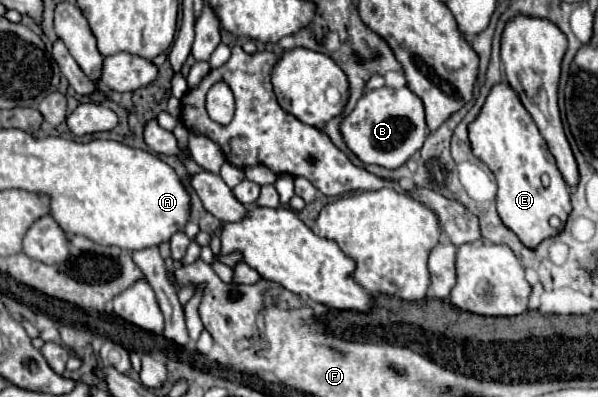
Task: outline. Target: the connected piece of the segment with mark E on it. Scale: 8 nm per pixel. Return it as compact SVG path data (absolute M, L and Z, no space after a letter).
M505 81L495 83L467 131L473 155L479 157L497 177L497 213L501 221L527 247L537 247L543 239L557 235L561 229L553 229L549 219L559 217L565 225L567 215L571 213L571 191L515 89Z

